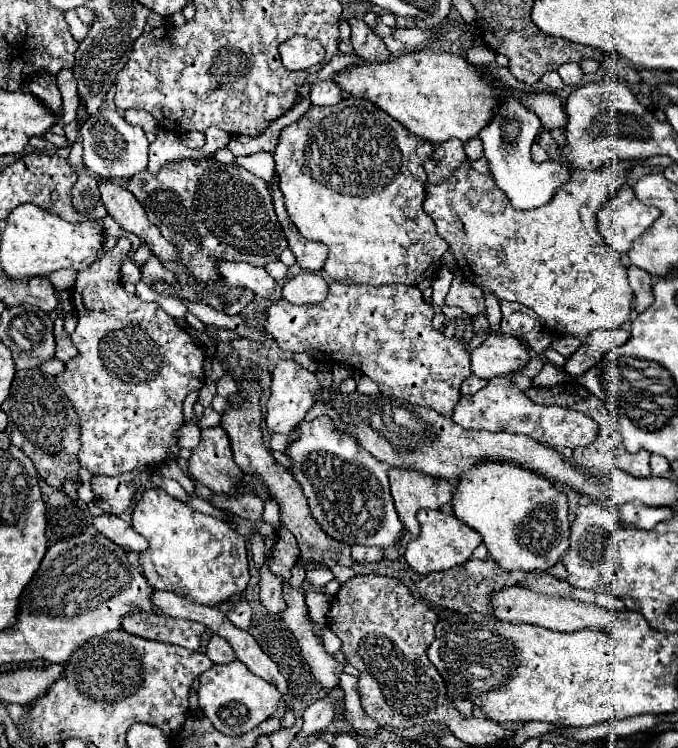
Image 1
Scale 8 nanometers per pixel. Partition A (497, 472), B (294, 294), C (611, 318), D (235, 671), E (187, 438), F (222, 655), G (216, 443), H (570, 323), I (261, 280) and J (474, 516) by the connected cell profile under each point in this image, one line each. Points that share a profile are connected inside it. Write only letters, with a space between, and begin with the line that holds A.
A J
B
C H
D
E
F
G
I

